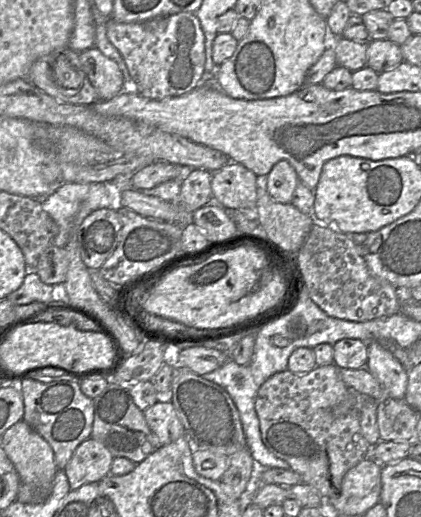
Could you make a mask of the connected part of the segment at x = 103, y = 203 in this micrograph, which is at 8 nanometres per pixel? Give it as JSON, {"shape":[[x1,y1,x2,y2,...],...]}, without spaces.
{"shape":[[109,182,104,183,67,183,62,184,55,192,42,201,42,209,48,213,58,226,58,234,53,246,64,248,73,231,78,231,83,220,93,211,111,208,116,211,122,207,120,192,114,192]]}

